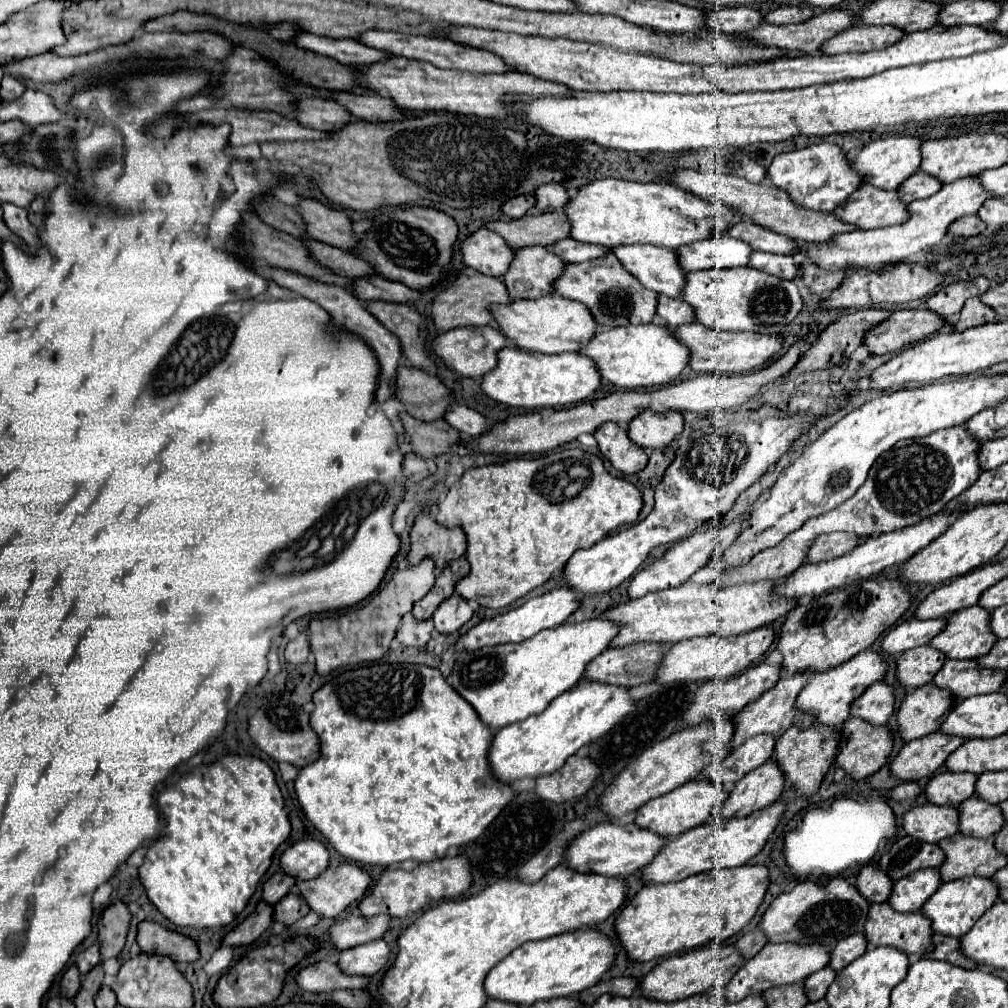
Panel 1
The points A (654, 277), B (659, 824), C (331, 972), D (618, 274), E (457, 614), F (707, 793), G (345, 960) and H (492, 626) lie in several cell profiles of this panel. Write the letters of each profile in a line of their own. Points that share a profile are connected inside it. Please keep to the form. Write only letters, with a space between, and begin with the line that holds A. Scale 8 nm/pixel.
A
B F
C
D
E
G
H

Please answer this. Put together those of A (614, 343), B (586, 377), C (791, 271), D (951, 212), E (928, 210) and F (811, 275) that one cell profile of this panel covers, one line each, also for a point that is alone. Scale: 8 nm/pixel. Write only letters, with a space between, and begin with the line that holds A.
A
B
C
D E
F

